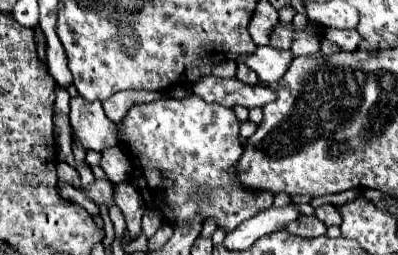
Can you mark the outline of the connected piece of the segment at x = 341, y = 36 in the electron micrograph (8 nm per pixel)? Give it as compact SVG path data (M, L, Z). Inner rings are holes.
M328 28L326 38L332 40L332 42L336 42L336 44L340 44L340 46L342 46L344 50L348 50L348 52L356 50L358 44L362 42L360 32L358 32L356 28L354 28L354 30L332 30L332 28Z

